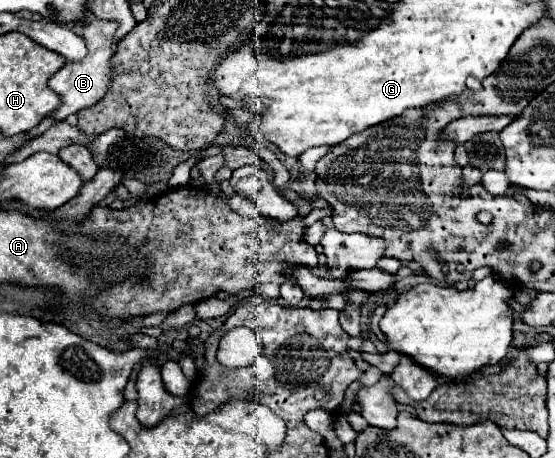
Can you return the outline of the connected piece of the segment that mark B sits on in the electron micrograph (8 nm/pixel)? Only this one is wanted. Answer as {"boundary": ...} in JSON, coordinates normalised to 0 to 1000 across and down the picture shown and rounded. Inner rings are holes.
{"boundary":[[[159,37],[137,50],[130,63],[155,90],[159,120],[148,133],[119,138],[86,177],[86,190],[112,212],[112,229],[97,247],[90,247],[90,255],[105,264],[115,264],[126,247],[141,247],[151,234],[166,234],[184,207],[191,207],[191,194],[198,190],[198,129],[209,116],[209,98],[213,98],[213,90],[205,85],[205,72],[213,63],[209,46],[184,46],[177,37]]]}

